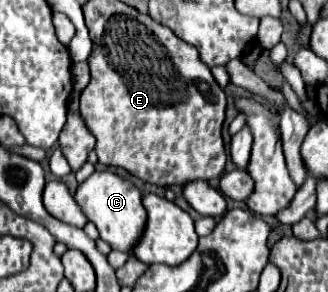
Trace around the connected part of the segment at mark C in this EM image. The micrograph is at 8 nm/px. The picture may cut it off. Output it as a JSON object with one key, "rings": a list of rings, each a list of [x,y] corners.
{"rings":[[[96,171],[90,179],[86,179],[78,187],[78,191],[74,195],[76,203],[80,205],[80,209],[88,217],[88,221],[92,221],[96,225],[100,239],[106,241],[112,249],[122,251],[122,253],[132,253],[146,229],[148,211],[142,203],[142,197],[144,195],[140,193],[140,189],[136,189],[132,183],[120,179],[112,171]]]}

